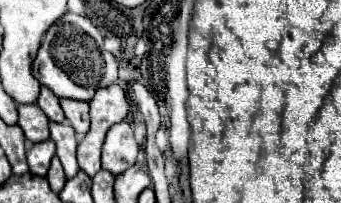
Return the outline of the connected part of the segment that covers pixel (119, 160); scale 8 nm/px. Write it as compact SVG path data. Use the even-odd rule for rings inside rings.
M122 120L114 124L104 140L104 150L102 150L102 168L114 174L126 172L138 156L140 148L134 140L134 132L130 122Z

